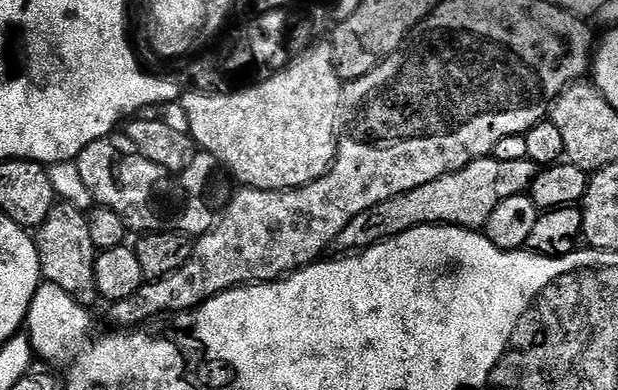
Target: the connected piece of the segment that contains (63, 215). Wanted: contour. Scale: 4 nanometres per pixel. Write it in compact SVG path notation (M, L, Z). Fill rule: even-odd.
M53 206L50 216L38 227L35 239L43 281L49 286L62 288L62 292L66 292L66 296L73 298L80 306L92 308L98 302L94 280L94 264L98 251L94 240L90 240L85 211L80 211L76 206Z

